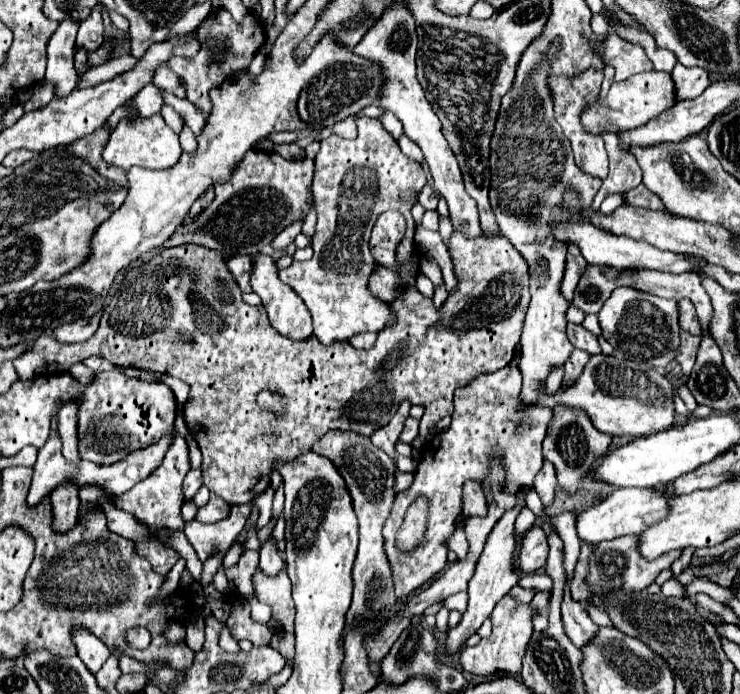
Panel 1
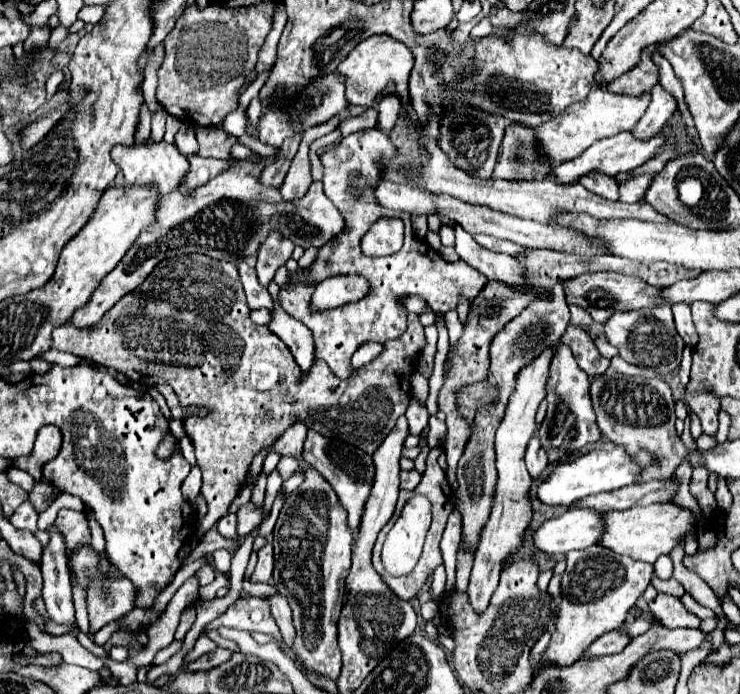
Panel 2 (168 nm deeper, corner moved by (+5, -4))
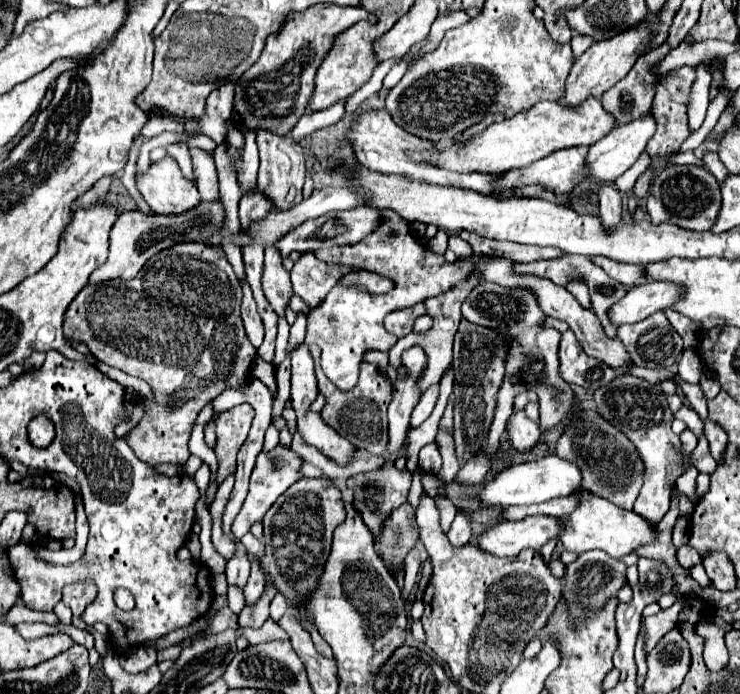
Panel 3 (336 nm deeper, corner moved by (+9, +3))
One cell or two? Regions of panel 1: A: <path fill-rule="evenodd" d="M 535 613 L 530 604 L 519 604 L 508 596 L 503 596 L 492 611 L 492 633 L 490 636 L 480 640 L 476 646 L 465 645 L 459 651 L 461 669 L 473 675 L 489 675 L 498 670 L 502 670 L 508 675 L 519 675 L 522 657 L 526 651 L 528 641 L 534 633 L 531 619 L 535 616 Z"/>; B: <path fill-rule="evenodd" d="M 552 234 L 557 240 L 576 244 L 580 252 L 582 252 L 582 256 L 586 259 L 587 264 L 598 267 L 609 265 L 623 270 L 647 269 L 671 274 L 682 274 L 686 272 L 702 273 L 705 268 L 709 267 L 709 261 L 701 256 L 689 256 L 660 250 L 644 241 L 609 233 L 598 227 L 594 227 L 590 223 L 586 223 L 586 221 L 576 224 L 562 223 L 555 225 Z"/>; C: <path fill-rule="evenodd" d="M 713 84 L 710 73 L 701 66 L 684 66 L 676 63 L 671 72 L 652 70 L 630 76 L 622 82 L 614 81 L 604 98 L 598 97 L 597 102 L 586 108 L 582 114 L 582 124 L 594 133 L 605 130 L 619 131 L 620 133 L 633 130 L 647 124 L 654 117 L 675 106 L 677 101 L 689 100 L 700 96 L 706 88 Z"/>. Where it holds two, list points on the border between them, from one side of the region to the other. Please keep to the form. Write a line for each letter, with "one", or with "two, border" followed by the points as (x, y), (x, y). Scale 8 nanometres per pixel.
A: one
B: one
C: two, border (672, 73), (671, 77), (676, 89), (677, 100)

